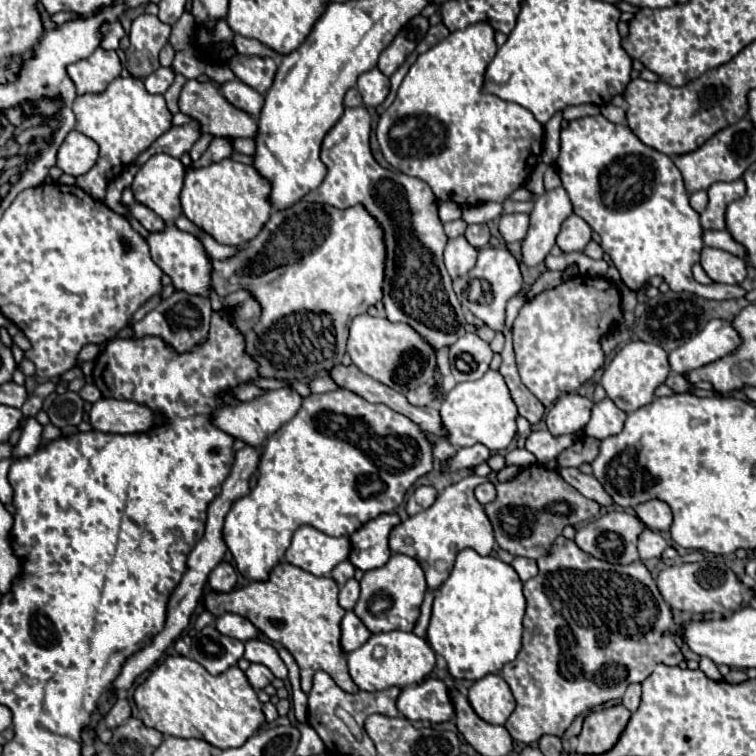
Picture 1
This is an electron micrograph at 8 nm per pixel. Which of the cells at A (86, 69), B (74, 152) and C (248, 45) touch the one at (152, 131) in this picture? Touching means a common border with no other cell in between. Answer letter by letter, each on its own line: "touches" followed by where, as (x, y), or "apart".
A: touches (101, 90)
B: touches (97, 152)
C: apart

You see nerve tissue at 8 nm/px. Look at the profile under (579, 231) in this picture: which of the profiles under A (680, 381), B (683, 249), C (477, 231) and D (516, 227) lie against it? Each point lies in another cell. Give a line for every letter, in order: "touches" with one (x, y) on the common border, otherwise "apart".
A: apart
B: touches (584, 220)
C: apart
D: apart

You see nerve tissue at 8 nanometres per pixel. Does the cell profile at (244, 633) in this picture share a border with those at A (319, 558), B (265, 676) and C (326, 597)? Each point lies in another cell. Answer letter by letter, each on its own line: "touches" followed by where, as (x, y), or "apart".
A: apart
B: apart
C: touches (242, 616)

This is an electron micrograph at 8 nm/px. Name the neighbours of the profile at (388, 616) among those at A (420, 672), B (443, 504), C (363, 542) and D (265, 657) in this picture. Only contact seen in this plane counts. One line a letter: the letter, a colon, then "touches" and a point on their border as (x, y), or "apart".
A: touches (392, 630)
B: touches (416, 562)
C: touches (379, 566)
D: apart

